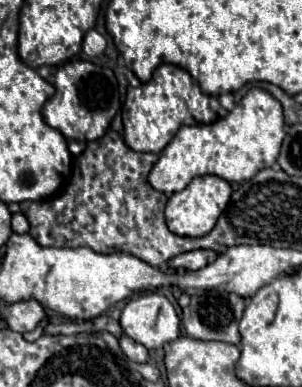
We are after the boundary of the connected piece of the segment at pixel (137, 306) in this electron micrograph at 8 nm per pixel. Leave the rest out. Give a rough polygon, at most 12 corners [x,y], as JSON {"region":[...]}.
{"region":[[157,292],[131,298],[121,328],[145,348],[179,336],[173,304]]}

